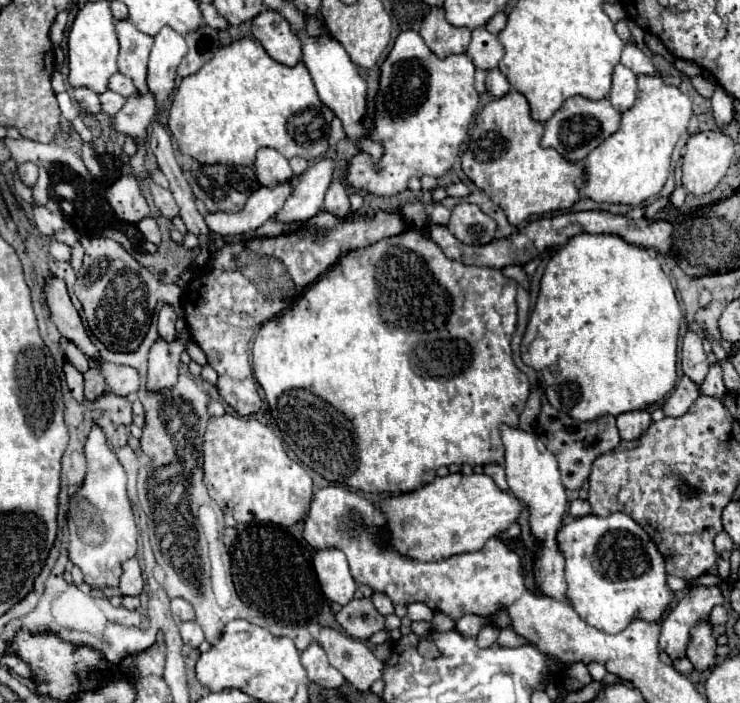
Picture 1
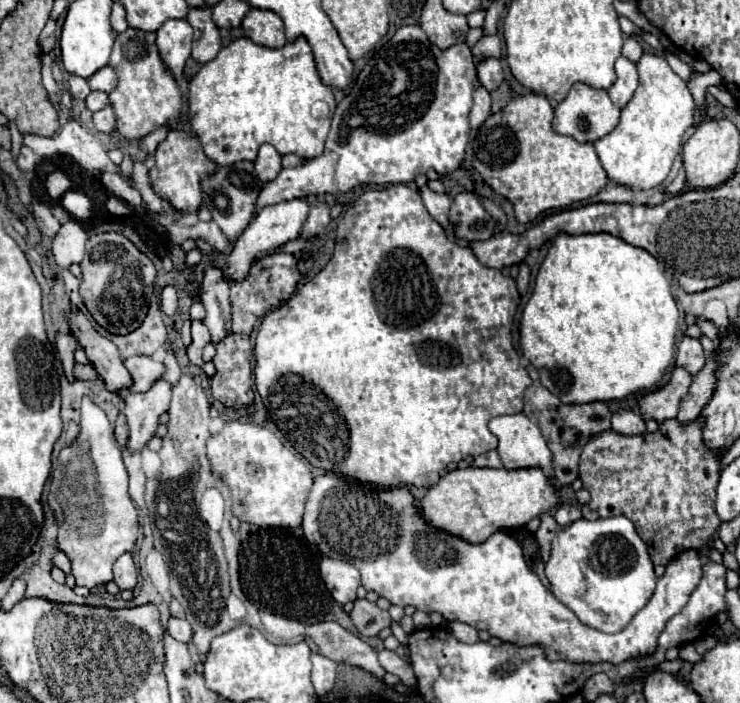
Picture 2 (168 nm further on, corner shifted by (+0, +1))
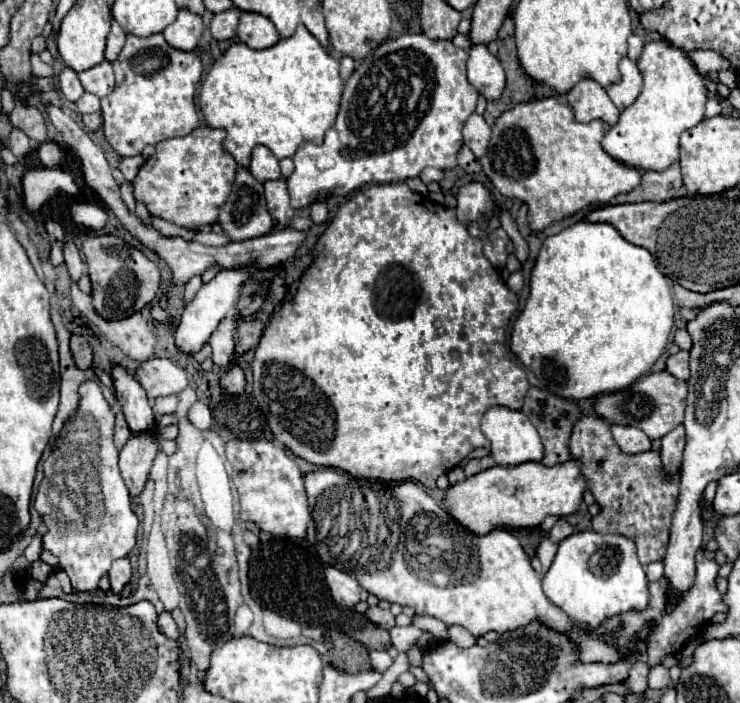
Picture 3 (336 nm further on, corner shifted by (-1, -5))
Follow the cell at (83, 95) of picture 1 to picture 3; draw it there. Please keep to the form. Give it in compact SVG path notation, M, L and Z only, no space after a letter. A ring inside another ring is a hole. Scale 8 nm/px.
M65 68L59 74L59 86L61 86L61 92L65 94L65 98L71 100L71 102L77 102L85 92L81 82L79 82L79 74L75 70L71 70L71 68Z

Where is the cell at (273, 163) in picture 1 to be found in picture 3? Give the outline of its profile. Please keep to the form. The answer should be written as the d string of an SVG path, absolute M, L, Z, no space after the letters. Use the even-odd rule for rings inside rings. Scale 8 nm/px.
M255 146L249 170L259 182L269 182L269 180L281 178L279 160L273 156L273 152L267 146Z

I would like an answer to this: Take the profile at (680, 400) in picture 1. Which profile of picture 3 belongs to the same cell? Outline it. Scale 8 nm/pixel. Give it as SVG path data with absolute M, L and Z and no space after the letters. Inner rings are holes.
M663 370L639 378L635 386L629 386L627 390L619 390L619 394L599 396L595 400L595 412L605 420L609 420L611 424L631 424L643 430L651 440L657 440L683 422L685 398L687 398L687 382L677 380L673 374Z

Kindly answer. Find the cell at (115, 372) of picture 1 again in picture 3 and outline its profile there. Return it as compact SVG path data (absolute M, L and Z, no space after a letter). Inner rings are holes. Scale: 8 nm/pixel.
M149 358L137 368L137 380L153 402L159 396L181 392L187 382L187 372L175 366L169 358Z

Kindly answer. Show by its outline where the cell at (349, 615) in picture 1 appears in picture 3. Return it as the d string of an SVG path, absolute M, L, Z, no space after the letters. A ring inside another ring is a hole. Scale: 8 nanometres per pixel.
M373 606L365 612L365 616L379 628L385 628L385 630L391 630L395 626L395 616L389 612L389 610L381 610L379 606Z

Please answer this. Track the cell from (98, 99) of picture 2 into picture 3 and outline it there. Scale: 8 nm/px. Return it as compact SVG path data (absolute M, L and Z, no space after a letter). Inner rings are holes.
M87 92L75 102L75 106L77 106L77 110L79 110L81 114L101 112L101 102L99 102L99 98L97 98L95 94L87 94Z

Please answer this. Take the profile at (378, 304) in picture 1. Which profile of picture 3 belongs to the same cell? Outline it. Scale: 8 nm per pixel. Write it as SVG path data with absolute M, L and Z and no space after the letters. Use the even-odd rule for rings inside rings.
M405 182L377 184L357 192L347 204L339 208L325 234L317 240L317 258L303 276L295 298L275 310L253 358L253 396L267 416L267 424L275 438L287 446L295 456L327 468L339 468L355 478L373 478L383 482L415 480L427 488L435 488L441 474L459 466L463 458L475 448L489 448L489 440L481 432L481 418L493 406L521 410L523 398L529 390L525 370L509 358L507 324L515 314L517 296L501 280L499 272L481 252L483 242L471 238L455 218L455 210L445 208L427 196L413 192Z

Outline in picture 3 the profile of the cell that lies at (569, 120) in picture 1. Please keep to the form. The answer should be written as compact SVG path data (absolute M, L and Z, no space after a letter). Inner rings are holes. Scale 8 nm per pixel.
M581 80L569 90L567 100L575 112L575 122L603 120L607 126L615 126L619 120L619 110L595 80Z

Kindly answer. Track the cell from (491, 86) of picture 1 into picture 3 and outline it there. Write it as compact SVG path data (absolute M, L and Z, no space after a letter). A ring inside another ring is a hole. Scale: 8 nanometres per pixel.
M475 44L469 52L467 78L485 96L485 100L495 100L503 92L505 72L497 56L493 56L485 44Z

